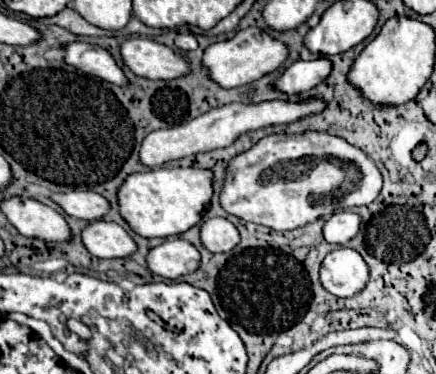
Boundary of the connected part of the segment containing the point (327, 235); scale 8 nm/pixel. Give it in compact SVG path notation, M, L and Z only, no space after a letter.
M336 211L332 217L324 221L322 235L328 243L346 245L358 233L360 217L352 211Z

